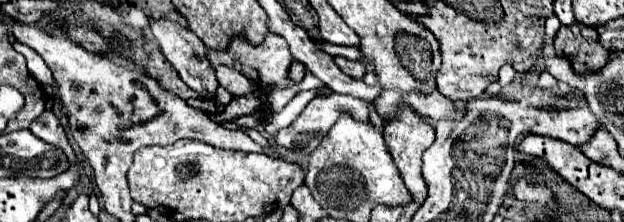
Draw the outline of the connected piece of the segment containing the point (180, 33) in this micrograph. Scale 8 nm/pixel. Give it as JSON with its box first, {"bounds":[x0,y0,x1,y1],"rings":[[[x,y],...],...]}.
{"bounds":[149,18,219,98],"rings":[[[159,18],[159,20],[149,20],[151,32],[157,38],[157,42],[163,48],[165,58],[173,64],[173,68],[177,70],[177,74],[183,78],[183,82],[191,88],[197,90],[203,98],[213,98],[215,90],[219,86],[217,78],[215,78],[215,68],[211,66],[211,62],[207,62],[207,54],[205,54],[205,46],[199,40],[199,36],[195,32],[191,32],[189,28],[181,26],[175,20],[167,20],[167,18]]]}

